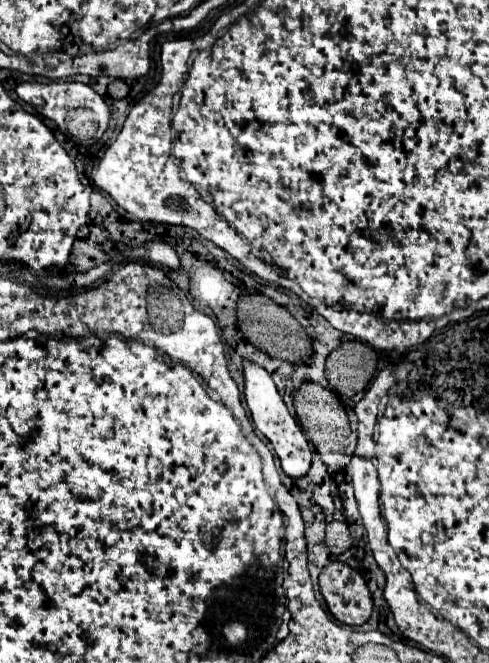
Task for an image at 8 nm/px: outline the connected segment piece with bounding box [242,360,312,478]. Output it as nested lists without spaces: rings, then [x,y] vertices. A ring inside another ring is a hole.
[[[244,360],[242,362],[242,374],[244,374],[244,398],[246,404],[250,408],[252,420],[256,424],[256,428],[270,440],[270,444],[274,446],[280,462],[282,462],[282,470],[290,476],[290,478],[302,478],[308,474],[310,470],[310,462],[312,462],[312,452],[308,446],[308,440],[300,428],[300,424],[294,420],[294,416],[288,412],[282,396],[276,390],[276,384],[272,380],[272,376],[258,364]]]

